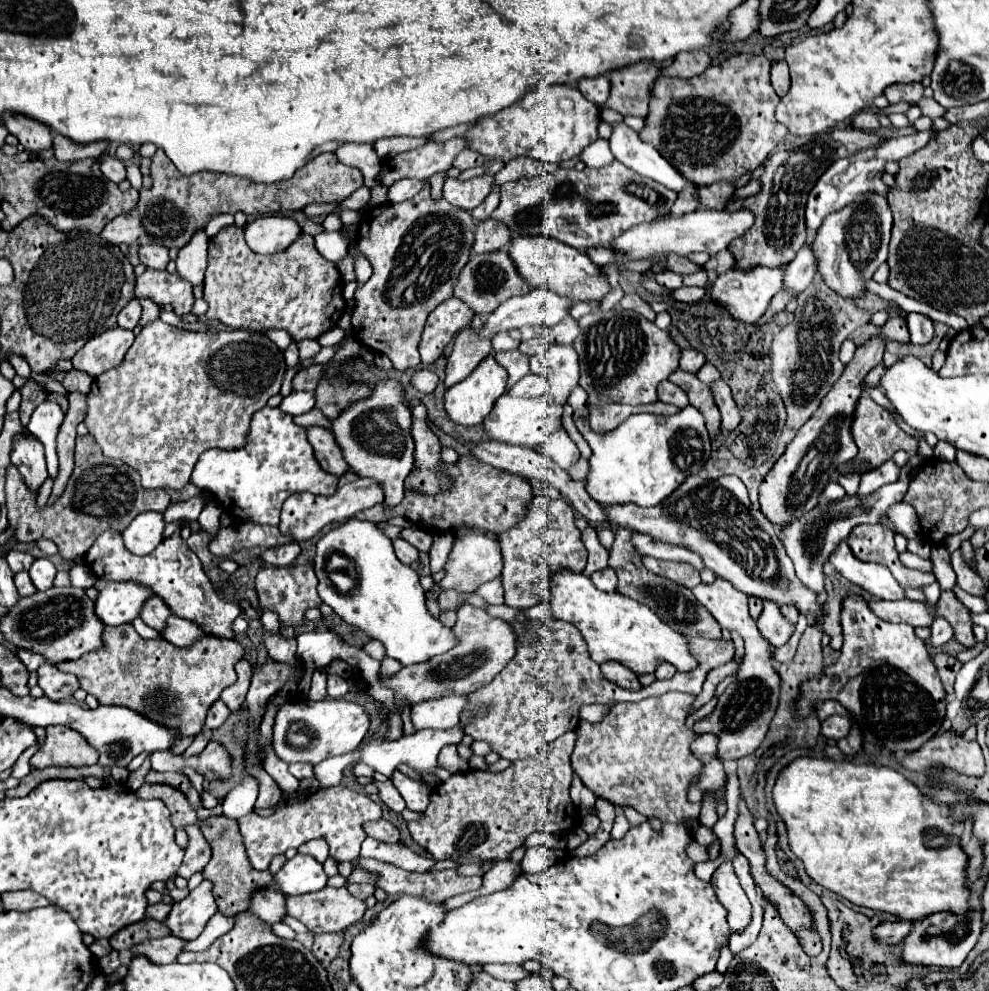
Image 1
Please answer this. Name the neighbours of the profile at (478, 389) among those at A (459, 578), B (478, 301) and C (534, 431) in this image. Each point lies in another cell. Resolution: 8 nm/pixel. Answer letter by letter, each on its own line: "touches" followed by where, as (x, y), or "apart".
A: apart
B: apart
C: touches (491, 409)

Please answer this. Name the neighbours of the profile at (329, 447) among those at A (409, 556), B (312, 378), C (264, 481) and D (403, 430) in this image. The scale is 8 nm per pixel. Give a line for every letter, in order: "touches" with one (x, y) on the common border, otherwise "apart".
A: apart
B: apart
C: touches (316, 456)
D: touches (341, 449)

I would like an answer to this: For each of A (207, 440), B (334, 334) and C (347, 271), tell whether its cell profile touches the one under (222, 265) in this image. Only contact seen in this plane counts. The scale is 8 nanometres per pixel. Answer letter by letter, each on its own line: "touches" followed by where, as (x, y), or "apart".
A: touches (243, 328)
B: touches (325, 331)
C: touches (339, 273)

